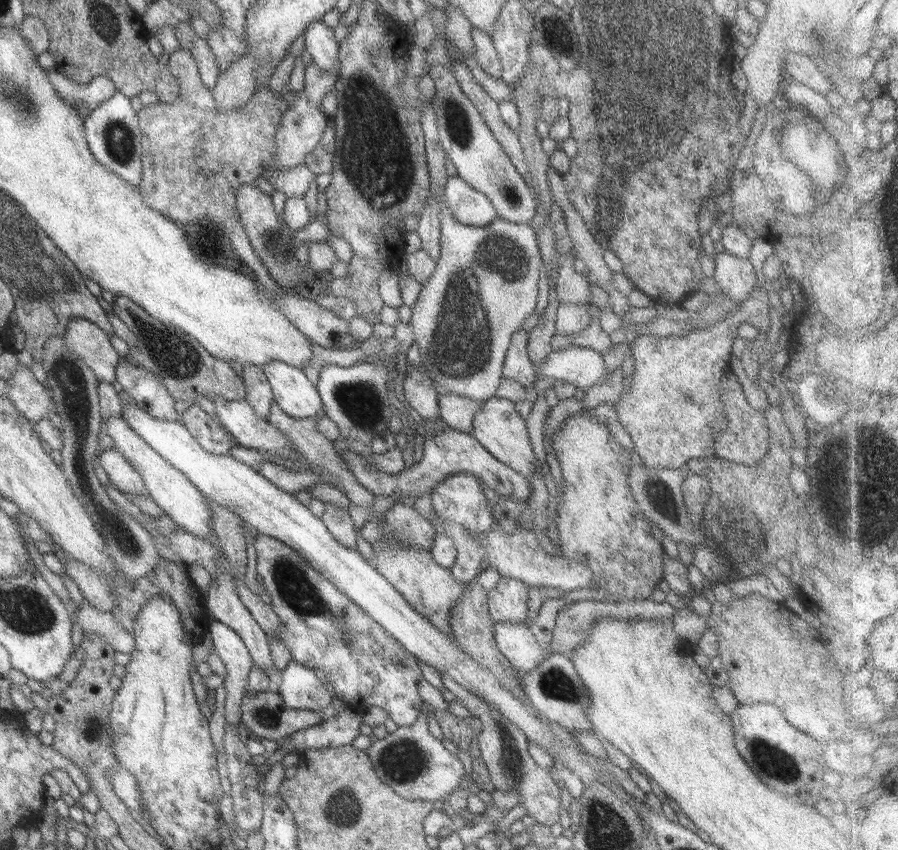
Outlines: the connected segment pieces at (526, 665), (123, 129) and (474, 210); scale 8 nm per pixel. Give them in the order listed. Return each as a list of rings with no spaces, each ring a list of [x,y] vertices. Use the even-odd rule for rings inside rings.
[[[495,623],[492,627],[493,642],[497,650],[505,657],[509,666],[519,674],[531,670],[537,663],[540,663],[549,655],[547,652],[551,653],[550,643],[546,650],[542,649],[524,623]]]
[[[115,91],[103,102],[97,103],[83,120],[84,139],[93,158],[109,172],[115,173],[125,182],[136,187],[140,183],[142,164],[140,156],[140,132],[136,112],[130,103],[130,98]]]
[[[457,175],[446,180],[442,200],[452,217],[461,225],[485,226],[498,218],[490,200],[484,194],[473,190],[473,187]]]

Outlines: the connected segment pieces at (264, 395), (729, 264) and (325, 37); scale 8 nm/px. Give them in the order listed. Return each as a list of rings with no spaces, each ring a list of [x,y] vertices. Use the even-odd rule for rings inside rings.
[[[249,365],[243,366],[242,370],[244,400],[255,411],[255,415],[265,421],[272,402],[270,386],[261,368]]]
[[[725,251],[713,259],[713,282],[719,285],[719,297],[732,303],[743,301],[755,289],[755,272],[747,259],[736,258]]]
[[[315,20],[302,32],[304,49],[311,62],[321,73],[335,73],[338,66],[338,44],[333,39],[332,29],[320,20]]]

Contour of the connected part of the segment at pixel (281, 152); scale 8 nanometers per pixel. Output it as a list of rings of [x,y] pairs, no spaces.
[[[302,91],[294,94],[294,100],[290,101],[290,106],[282,113],[274,134],[276,170],[299,165],[304,156],[321,140],[322,132],[329,124],[329,117],[313,108]]]

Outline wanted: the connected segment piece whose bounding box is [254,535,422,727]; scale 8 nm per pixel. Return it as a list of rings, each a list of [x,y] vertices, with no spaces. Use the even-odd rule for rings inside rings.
[[[260,535],[254,543],[256,574],[261,577],[265,593],[270,596],[269,606],[282,624],[272,639],[281,641],[291,652],[291,660],[310,669],[319,669],[326,681],[333,688],[333,696],[342,700],[347,706],[363,704],[376,706],[388,715],[389,720],[397,726],[411,726],[418,717],[422,706],[417,692],[421,670],[416,658],[405,652],[396,640],[373,622],[353,601],[350,601],[334,584],[323,578],[310,567],[297,552],[285,546],[276,538]]]

